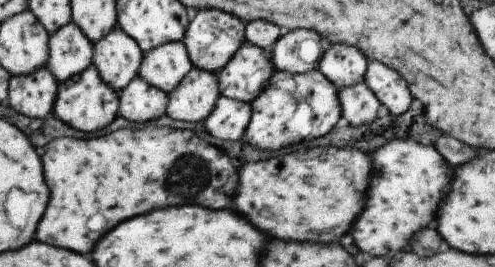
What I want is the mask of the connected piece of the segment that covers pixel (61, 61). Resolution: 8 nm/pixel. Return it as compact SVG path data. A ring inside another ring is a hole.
M72 21L49 36L48 46L47 68L59 83L93 64L94 43Z

